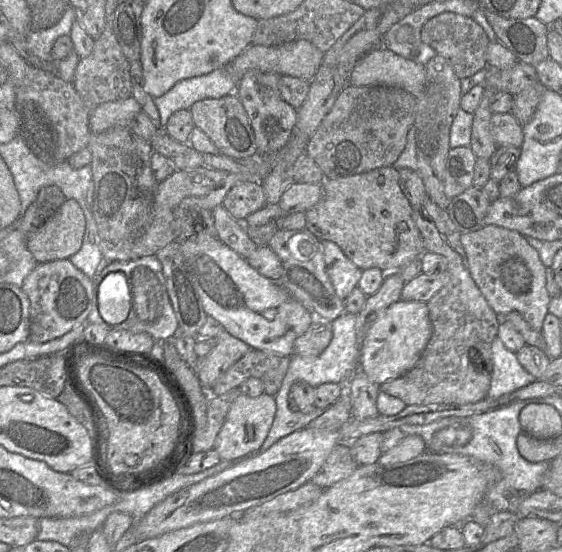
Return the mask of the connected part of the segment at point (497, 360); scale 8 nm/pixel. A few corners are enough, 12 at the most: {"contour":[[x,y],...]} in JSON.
{"contour":[[496,337],[487,397],[498,400],[536,379]]}

